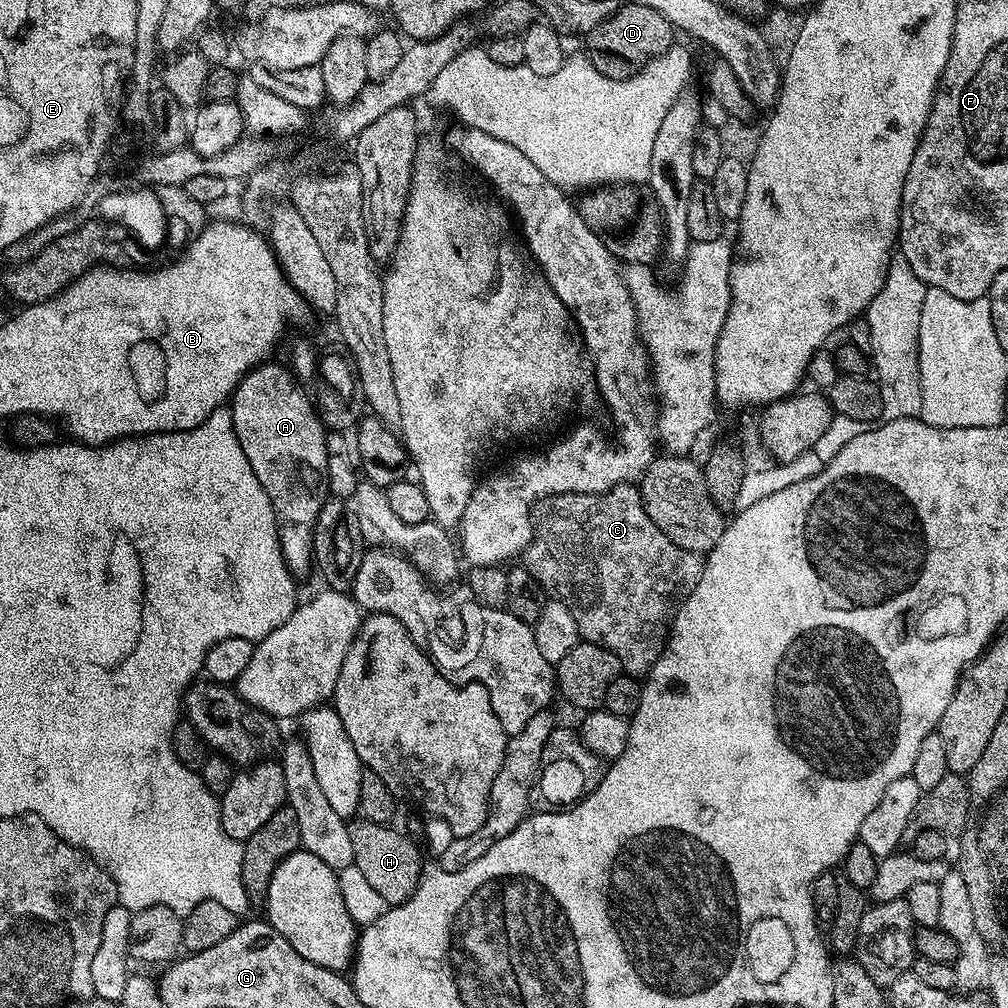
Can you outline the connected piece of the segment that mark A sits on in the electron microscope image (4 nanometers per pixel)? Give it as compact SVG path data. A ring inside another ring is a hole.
M265 362L251 368L240 380L240 385L232 393L230 407L234 434L242 446L242 454L250 462L254 474L258 474L258 482L262 482L262 490L270 498L272 519L278 534L278 542L282 550L282 558L293 576L303 578L308 568L313 567L312 531L316 525L318 514L324 501L329 499L328 483L326 482L326 446L324 437L326 429L316 415L313 401L308 400L306 393L300 389L301 381L291 371L279 368L273 362Z

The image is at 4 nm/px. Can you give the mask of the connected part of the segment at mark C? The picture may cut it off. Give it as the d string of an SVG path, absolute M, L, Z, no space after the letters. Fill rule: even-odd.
M631 483L620 484L610 492L599 494L595 492L557 494L551 497L543 505L543 508L544 513L541 516L539 513L538 523L535 525L532 534L532 542L522 553L523 568L543 586L549 597L562 601L572 611L574 622L578 622L581 641L597 644L606 650L610 650L618 658L620 667L625 673L647 674L654 666L654 662L658 662L664 645L668 642L668 634L672 631L672 624L676 620L678 610L686 602L686 598L694 590L694 586L698 586L702 567L701 557L695 552L687 552L678 546L674 546L674 542L670 542L670 538L666 538L666 534L662 534L662 530L658 530L658 526L654 526L654 522L650 522L650 514L646 514L646 506L640 497L640 489Z

